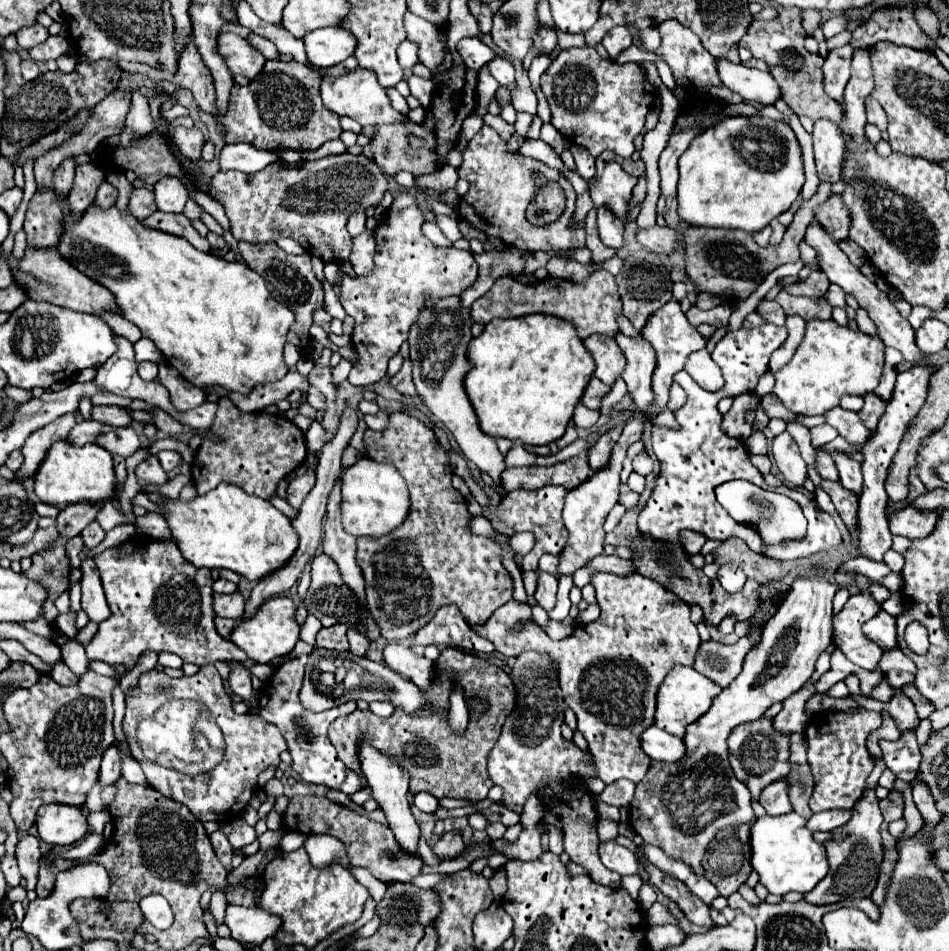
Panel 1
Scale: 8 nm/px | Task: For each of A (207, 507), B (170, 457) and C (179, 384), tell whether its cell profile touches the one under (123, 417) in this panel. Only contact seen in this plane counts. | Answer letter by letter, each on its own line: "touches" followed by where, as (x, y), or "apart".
A: apart
B: apart
C: apart

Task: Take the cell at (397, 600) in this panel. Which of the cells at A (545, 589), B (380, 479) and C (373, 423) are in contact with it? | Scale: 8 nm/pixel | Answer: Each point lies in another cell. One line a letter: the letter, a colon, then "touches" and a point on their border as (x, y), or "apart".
A: apart
B: touches (409, 499)
C: touches (384, 429)

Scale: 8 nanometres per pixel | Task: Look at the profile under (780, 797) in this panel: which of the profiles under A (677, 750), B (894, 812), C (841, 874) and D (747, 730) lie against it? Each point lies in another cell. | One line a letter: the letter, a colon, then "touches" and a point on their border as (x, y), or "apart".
A: apart
B: apart
C: apart
D: touches (768, 784)

